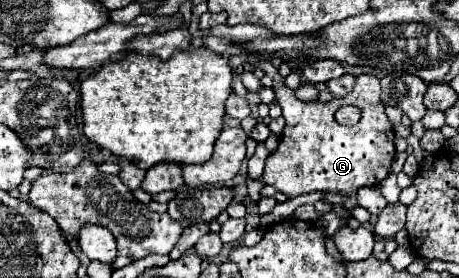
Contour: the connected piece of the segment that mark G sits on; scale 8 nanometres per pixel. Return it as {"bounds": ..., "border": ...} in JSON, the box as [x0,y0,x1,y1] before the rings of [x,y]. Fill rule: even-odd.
{"bounds":[261,74,395,237],"border":[[[281,74],[273,76],[273,92],[277,96],[277,102],[287,124],[277,150],[273,150],[265,162],[265,172],[261,180],[273,186],[275,190],[283,192],[287,198],[295,198],[315,190],[351,192],[349,200],[342,203],[345,208],[345,220],[334,212],[324,214],[316,223],[316,226],[323,230],[323,234],[328,235],[326,237],[331,237],[341,228],[343,222],[352,217],[351,208],[357,206],[357,188],[377,186],[391,172],[391,162],[395,156],[393,124],[385,116],[385,106],[379,100],[379,78],[359,74],[351,94],[347,94],[345,98],[335,98],[325,104],[299,101],[295,92],[283,82],[285,78]],[[347,104],[361,108],[361,120],[355,126],[343,126],[335,120],[335,112]]]}

